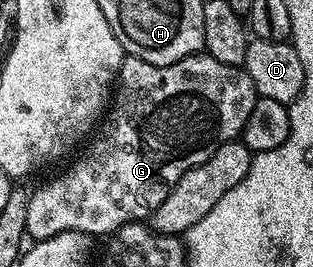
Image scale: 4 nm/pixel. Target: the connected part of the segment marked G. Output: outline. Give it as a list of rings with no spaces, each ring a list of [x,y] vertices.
[[[205,52],[167,66],[123,57],[112,90],[112,101],[96,133],[89,139],[90,147],[59,178],[44,183],[27,200],[24,230],[35,240],[55,238],[64,232],[109,236],[129,222],[149,219],[154,210],[164,204],[170,187],[177,184],[184,172],[204,164],[214,155],[216,148],[241,135],[258,97],[260,95],[254,90],[245,69],[224,64]]]

